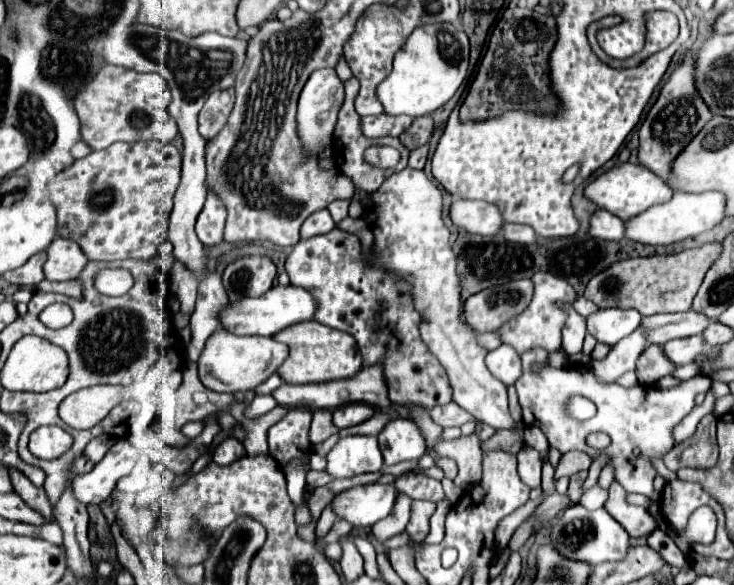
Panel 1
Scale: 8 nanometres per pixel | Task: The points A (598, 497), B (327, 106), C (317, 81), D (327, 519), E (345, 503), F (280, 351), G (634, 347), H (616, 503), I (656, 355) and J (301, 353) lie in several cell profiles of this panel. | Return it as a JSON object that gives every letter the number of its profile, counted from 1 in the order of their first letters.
{"A":1,"B":2,"C":2,"D":3,"E":4,"F":5,"G":6,"H":7,"I":8,"J":9}

